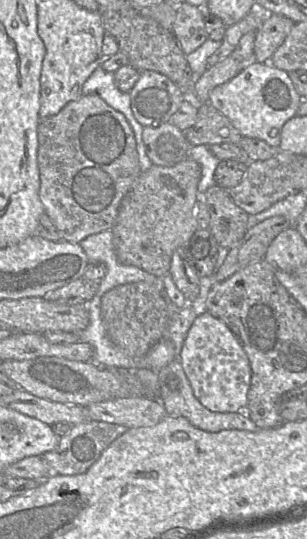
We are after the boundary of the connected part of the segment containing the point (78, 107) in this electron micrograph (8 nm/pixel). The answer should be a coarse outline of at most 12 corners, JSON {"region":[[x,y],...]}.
{"region":[[98,94],[40,121],[40,201],[62,240],[111,230],[142,173]]}

